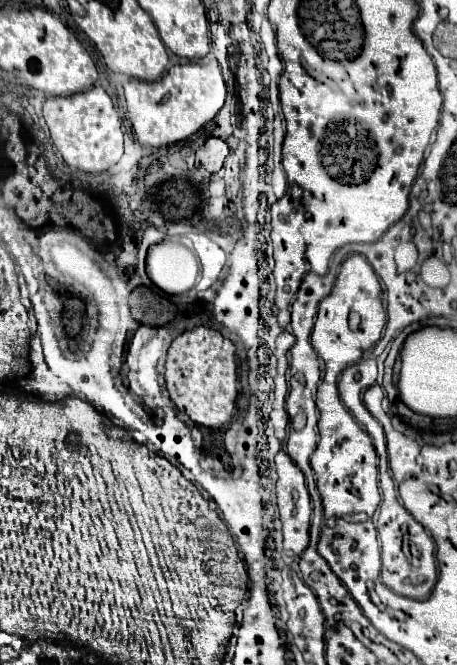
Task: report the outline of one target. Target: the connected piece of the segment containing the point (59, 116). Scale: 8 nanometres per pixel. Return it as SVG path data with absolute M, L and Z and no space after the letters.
M92 87L68 97L50 97L44 103L44 119L54 145L62 153L66 165L74 169L84 173L102 173L122 157L122 123L112 105L112 99L102 87Z

